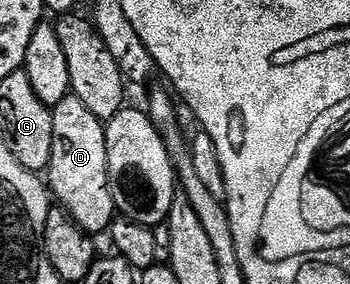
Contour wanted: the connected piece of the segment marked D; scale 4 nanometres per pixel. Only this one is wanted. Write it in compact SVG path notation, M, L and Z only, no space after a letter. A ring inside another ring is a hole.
M72 96L52 107L53 143L47 171L47 186L60 209L67 211L73 223L90 236L110 229L117 209L109 187L109 161L105 143L105 122Z

